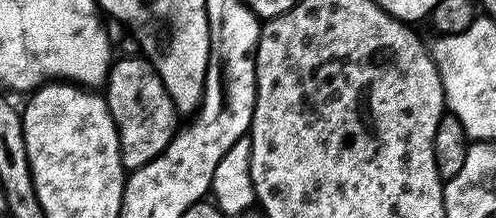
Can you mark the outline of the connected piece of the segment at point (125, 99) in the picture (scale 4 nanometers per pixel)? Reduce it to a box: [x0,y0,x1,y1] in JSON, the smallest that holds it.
[108,56,178,169]

